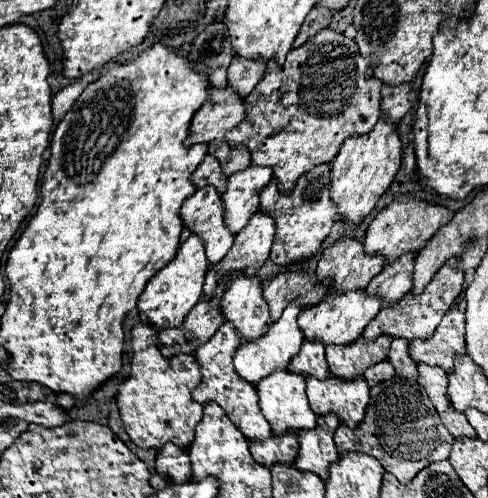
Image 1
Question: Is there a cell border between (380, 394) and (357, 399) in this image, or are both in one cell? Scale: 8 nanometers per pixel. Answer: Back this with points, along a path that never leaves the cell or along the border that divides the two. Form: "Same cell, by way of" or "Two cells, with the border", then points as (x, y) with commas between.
Two cells, with the border (340, 422), (347, 423), (350, 427), (355, 427), (357, 424), (360, 424), (363, 421), (367, 406), (370, 402), (370, 387)

